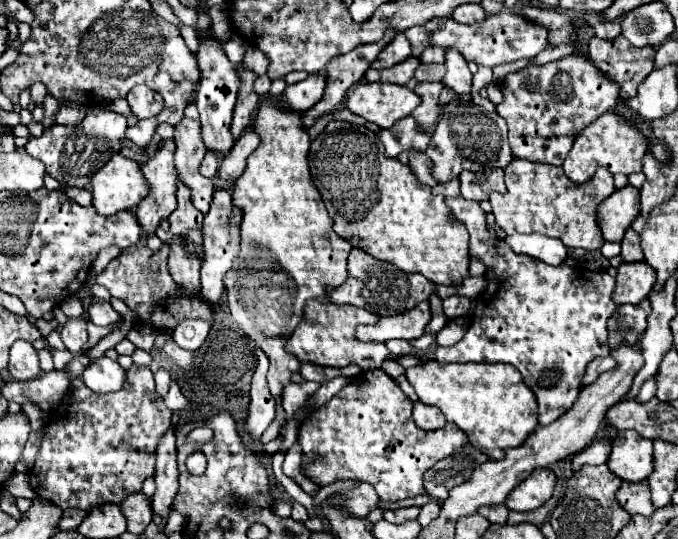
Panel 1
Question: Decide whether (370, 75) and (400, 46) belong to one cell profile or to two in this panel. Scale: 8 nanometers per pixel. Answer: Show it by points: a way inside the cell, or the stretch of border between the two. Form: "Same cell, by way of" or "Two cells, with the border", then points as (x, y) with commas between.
Two cells, with the border (371, 67), (375, 69), (393, 68), (394, 66), (396, 66), (396, 64), (403, 62), (404, 60), (406, 60), (406, 58), (409, 58), (411, 55)

